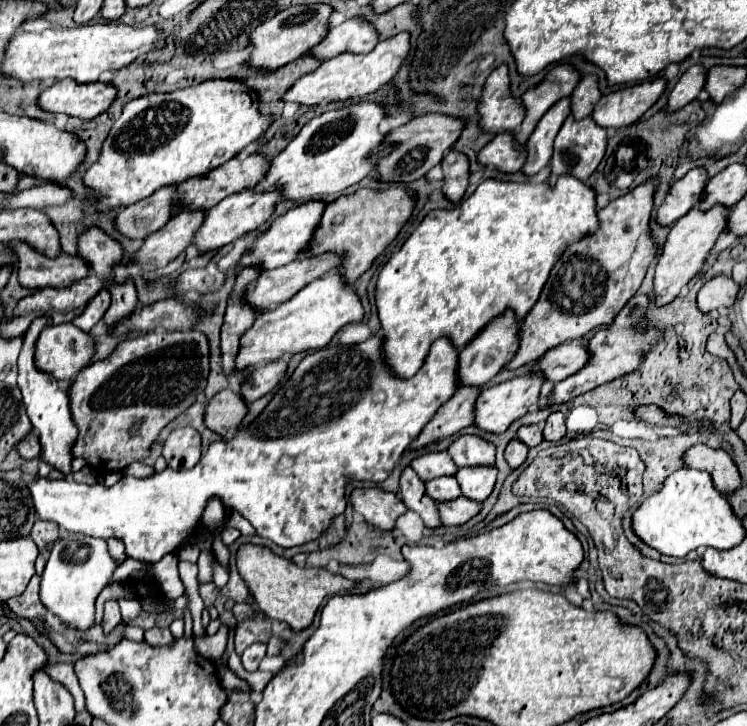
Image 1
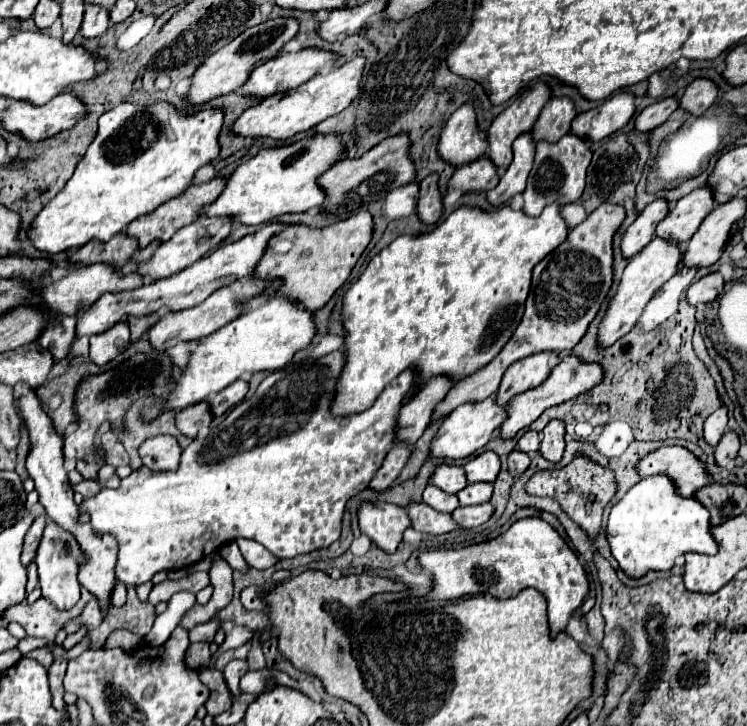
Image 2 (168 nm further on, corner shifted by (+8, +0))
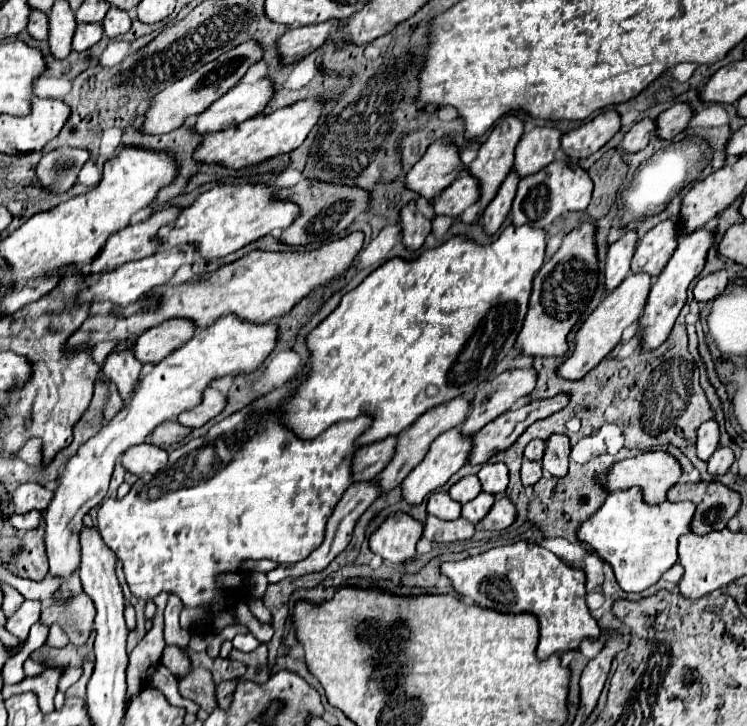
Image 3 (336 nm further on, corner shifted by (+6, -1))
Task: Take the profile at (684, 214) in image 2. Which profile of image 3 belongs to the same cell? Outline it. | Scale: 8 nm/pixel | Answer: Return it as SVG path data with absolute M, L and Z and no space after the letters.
M662 221L654 229L650 229L634 251L630 271L648 273L650 277L662 273L678 243L678 231L680 227L674 221Z

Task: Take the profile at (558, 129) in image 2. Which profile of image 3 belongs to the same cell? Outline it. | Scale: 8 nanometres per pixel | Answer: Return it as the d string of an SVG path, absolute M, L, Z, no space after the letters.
M534 127L526 133L514 151L512 171L524 179L550 165L560 155L560 131L554 127Z

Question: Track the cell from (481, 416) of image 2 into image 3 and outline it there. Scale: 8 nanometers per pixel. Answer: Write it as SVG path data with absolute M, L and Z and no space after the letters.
M454 427L454 429L446 431L446 433L442 433L438 439L434 439L428 453L426 453L426 457L402 481L402 499L406 503L410 503L410 505L420 505L426 495L440 489L466 463L468 453L470 453L470 443L472 443L472 437L462 437L458 427Z

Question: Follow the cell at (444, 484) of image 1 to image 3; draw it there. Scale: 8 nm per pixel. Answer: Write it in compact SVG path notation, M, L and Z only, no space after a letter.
M436 491L428 499L428 513L438 519L458 519L460 517L460 503L454 501L448 493Z

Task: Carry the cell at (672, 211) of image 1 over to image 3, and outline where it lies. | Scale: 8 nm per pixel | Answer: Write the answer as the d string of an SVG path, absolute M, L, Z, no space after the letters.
M626 231L622 239L610 245L604 265L604 289L606 293L614 291L630 273L630 255L634 255L636 247L636 231Z

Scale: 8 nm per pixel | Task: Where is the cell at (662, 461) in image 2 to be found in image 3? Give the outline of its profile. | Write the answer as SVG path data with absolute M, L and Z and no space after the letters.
M648 451L648 453L642 453L638 457L614 463L606 475L596 475L594 479L604 491L610 491L610 493L630 489L630 487L640 487L644 501L650 505L656 505L656 503L666 501L666 491L678 481L680 475L682 475L682 469L672 455L668 455L664 451Z

